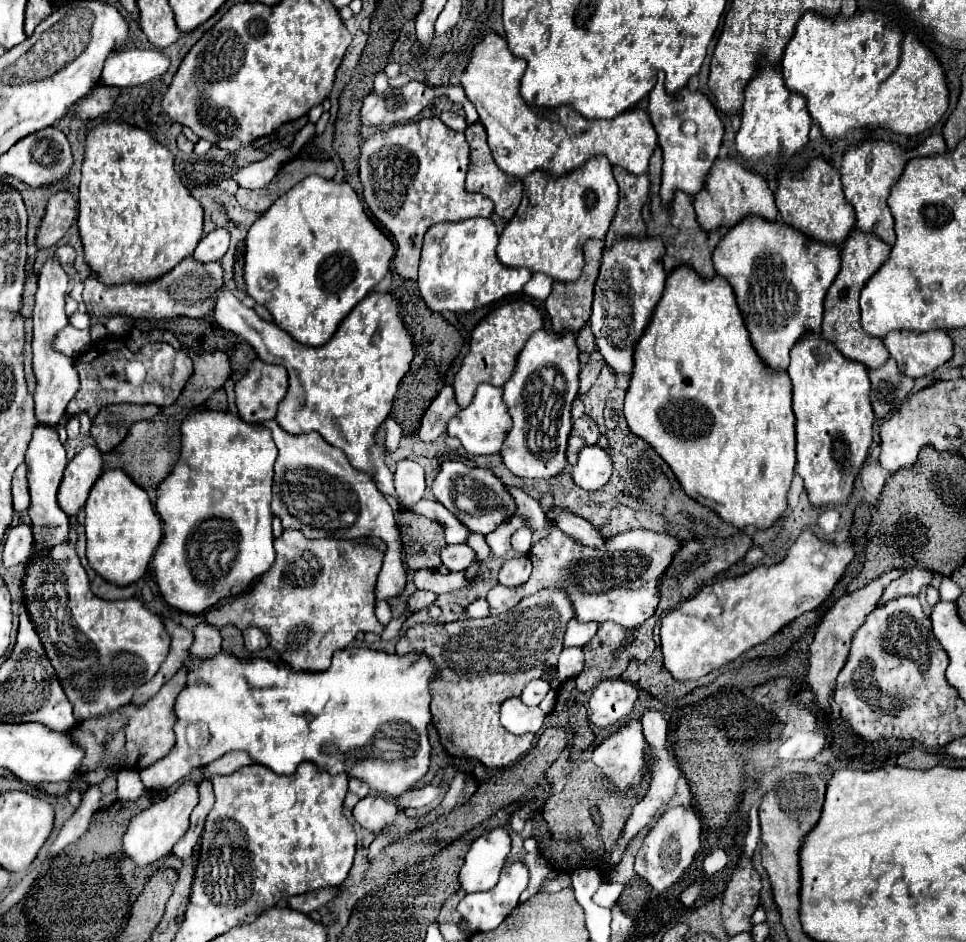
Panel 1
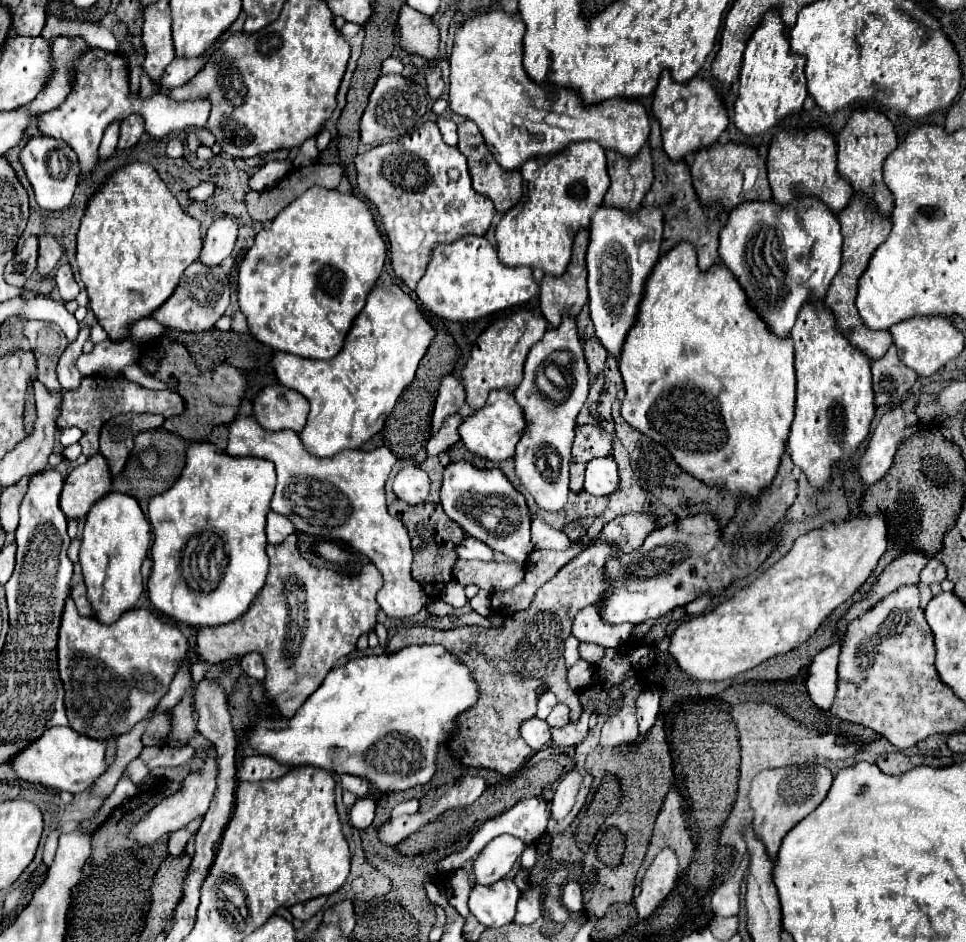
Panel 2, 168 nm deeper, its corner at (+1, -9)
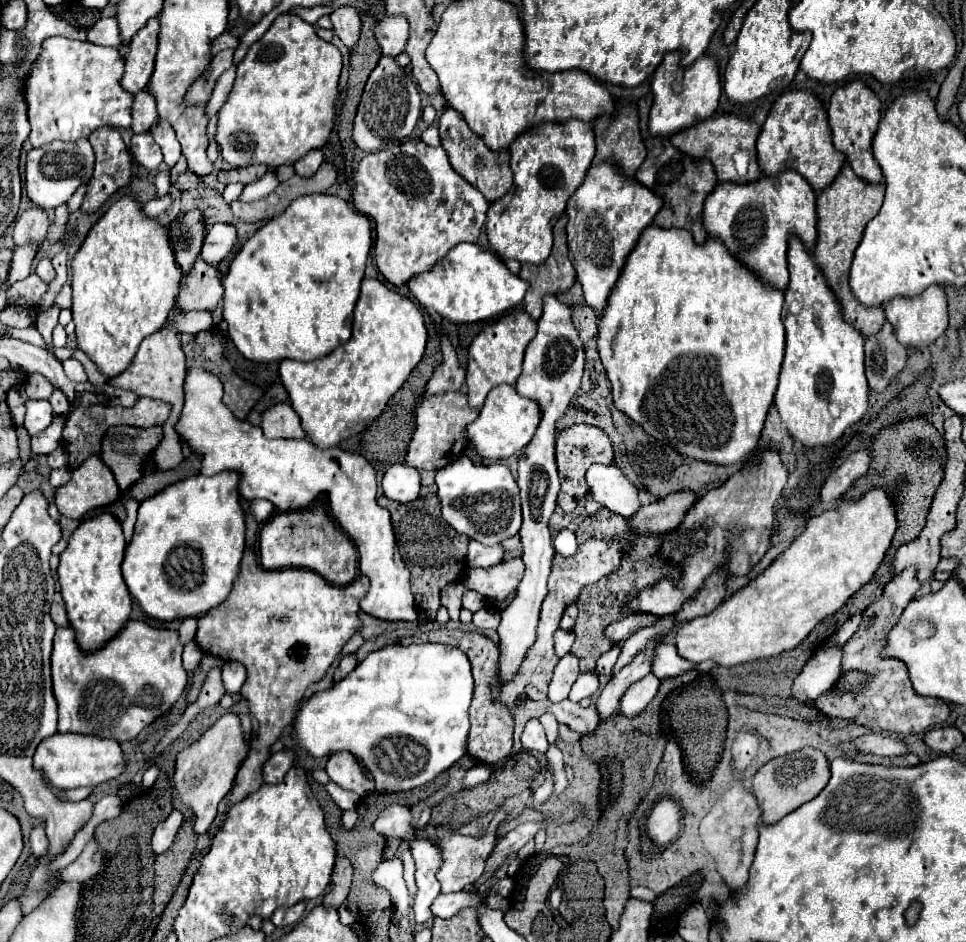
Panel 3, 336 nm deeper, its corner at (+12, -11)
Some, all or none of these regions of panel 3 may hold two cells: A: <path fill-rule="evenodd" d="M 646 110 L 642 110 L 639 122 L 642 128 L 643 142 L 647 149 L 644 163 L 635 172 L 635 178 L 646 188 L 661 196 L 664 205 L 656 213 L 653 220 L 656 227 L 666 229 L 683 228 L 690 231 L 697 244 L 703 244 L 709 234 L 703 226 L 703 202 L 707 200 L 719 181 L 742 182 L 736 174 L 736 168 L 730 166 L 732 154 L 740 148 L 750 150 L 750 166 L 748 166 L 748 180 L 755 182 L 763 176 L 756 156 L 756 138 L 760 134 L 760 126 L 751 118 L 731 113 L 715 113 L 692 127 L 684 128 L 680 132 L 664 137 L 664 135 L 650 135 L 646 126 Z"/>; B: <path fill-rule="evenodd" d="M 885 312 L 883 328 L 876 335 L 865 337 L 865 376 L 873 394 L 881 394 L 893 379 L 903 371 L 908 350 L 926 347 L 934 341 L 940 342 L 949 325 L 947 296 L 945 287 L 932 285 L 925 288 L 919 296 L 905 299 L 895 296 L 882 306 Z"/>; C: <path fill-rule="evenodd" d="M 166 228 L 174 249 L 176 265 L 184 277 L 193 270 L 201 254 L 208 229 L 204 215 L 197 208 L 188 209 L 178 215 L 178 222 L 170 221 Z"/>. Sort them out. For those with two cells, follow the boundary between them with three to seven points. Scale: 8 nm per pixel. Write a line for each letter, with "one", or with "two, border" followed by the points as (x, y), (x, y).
A: two, border (669, 137), (668, 139), (676, 147), (688, 155), (706, 158), (713, 166), (718, 181)
B: two, border (885, 321), (892, 326), (896, 337), (908, 349)
C: one

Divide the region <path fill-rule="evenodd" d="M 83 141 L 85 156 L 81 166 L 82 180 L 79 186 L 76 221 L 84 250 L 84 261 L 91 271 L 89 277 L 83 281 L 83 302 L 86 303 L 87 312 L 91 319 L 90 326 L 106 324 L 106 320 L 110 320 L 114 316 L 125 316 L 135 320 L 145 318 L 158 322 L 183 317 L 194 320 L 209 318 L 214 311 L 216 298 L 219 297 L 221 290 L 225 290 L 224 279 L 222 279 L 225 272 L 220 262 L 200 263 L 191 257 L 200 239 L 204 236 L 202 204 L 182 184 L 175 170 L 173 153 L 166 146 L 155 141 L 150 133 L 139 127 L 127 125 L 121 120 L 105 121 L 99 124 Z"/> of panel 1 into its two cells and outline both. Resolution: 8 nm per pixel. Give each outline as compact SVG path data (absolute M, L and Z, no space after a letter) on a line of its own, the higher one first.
M121 120L103 122L95 127L87 137L85 137L84 148L85 156L81 166L82 180L80 181L79 200L77 203L77 228L80 231L80 239L82 249L84 250L84 261L89 267L91 273L95 273L98 280L102 281L105 285L123 285L123 283L137 283L147 284L152 281L157 281L160 277L170 273L176 265L179 265L186 257L192 256L203 234L203 210L202 204L191 195L189 189L186 189L182 181L176 173L174 166L173 153L168 150L164 145L155 141L150 133L127 125Z
M191 256L182 260L170 273L157 281L147 284L123 283L123 285L105 285L91 273L83 281L83 302L86 303L90 326L106 324L114 316L125 316L135 320L145 318L160 322L175 318L209 318L215 308L216 298L224 287L224 268L220 262L200 263Z

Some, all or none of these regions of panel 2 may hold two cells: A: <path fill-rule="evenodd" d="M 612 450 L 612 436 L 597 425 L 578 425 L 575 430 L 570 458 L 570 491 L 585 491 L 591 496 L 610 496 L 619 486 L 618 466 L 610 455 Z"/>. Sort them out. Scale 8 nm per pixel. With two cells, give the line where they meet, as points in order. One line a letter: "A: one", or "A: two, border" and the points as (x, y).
A: two, border (609, 455), (594, 457), (585, 465), (582, 490)

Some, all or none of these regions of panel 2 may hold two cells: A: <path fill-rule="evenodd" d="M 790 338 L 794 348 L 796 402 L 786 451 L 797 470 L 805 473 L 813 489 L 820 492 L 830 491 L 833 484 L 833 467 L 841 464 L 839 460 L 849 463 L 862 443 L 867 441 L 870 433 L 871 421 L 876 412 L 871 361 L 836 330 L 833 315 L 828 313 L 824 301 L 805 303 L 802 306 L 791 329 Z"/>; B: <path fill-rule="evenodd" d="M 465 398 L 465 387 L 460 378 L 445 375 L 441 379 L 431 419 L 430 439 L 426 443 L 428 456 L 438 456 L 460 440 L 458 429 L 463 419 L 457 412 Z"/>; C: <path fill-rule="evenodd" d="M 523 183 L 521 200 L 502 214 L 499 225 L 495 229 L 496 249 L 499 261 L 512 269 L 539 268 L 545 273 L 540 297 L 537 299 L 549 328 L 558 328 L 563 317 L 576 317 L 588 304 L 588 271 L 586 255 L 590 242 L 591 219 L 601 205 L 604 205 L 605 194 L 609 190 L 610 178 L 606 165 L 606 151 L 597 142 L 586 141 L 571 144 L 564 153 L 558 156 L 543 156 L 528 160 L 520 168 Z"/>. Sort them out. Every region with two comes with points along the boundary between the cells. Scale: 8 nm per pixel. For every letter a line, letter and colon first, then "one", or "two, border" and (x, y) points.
A: one
B: two, border (456, 413), (449, 415), (430, 437)
C: two, border (587, 231), (582, 228), (574, 236), (571, 257), (563, 273), (558, 276), (545, 274)

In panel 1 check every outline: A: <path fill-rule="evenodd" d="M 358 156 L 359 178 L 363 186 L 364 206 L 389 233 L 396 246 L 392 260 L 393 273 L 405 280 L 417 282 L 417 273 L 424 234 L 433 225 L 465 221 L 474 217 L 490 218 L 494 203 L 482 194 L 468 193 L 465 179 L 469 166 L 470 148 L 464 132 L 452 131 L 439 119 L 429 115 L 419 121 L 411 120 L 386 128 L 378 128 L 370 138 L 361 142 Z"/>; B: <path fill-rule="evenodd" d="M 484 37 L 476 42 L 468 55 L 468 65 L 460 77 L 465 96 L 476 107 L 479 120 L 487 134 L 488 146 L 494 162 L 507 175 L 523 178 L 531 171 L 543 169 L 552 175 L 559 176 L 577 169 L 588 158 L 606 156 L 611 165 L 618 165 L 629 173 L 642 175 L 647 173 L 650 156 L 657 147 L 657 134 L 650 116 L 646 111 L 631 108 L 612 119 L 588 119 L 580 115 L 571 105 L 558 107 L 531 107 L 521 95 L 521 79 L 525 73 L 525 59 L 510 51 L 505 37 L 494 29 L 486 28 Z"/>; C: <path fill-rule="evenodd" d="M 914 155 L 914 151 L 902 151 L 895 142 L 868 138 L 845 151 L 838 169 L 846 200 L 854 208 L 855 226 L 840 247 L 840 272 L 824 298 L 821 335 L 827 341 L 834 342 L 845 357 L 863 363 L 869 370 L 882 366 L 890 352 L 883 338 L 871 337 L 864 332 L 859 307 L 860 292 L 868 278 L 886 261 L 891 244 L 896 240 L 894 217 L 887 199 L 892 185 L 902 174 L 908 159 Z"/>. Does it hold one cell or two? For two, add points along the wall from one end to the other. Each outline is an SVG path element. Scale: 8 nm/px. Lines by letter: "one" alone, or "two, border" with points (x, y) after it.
A: one
B: one
C: two, border (854, 226), (863, 231), (874, 232), (882, 240), (890, 244)

